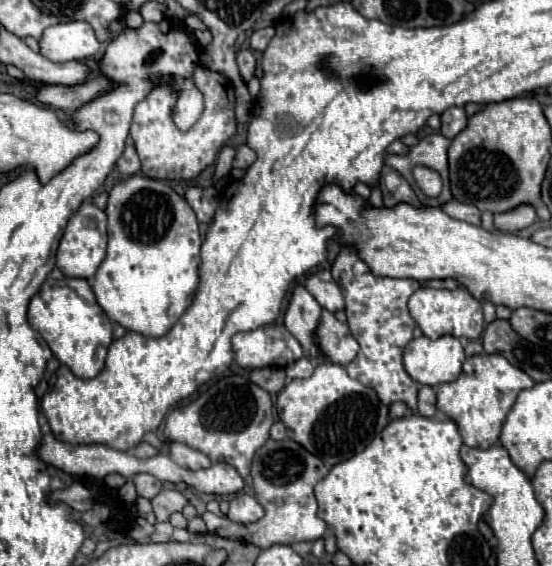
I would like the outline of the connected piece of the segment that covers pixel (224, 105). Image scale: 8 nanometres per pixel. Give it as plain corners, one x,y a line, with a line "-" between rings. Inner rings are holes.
196,68
194,72
196,84
202,90
204,98
204,112
200,120
190,128
190,132
182,134
176,124
172,122
172,106
174,106
174,92
166,86
154,88
150,96
140,102
134,110
134,120
130,128
130,136
134,140
136,152
142,162
142,174
156,180
192,180
196,178
204,168
212,166
218,158
220,148
228,144
228,140
236,134
238,122
236,122
236,98
230,86
230,80
222,76
220,72
208,70
208,68

